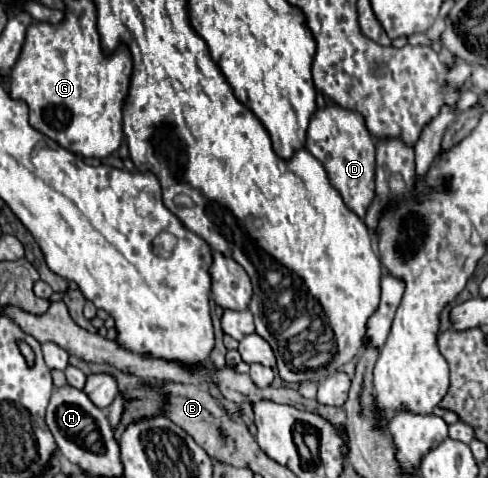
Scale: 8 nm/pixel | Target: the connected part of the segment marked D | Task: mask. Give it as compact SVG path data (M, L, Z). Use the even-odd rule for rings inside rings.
M335 103L317 109L307 131L305 147L319 159L333 183L333 187L341 193L345 205L355 211L361 219L375 199L375 141L365 125L365 117L361 113L343 109Z

